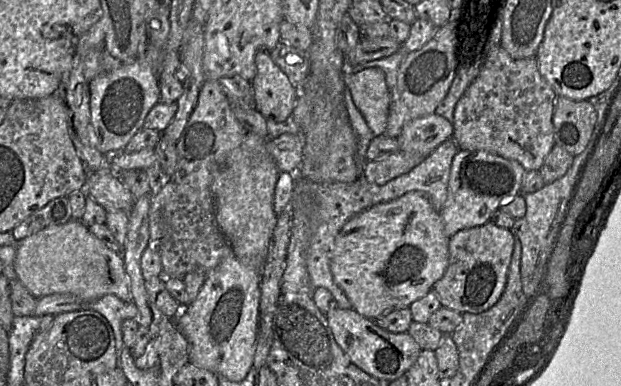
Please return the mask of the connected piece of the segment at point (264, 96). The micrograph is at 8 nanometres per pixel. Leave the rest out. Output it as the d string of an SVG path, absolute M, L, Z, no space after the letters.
M257 51L254 60L257 72L251 82L251 86L255 108L265 119L271 118L276 122L283 122L293 113L299 97L299 89L290 82L287 75L272 61L269 52Z

